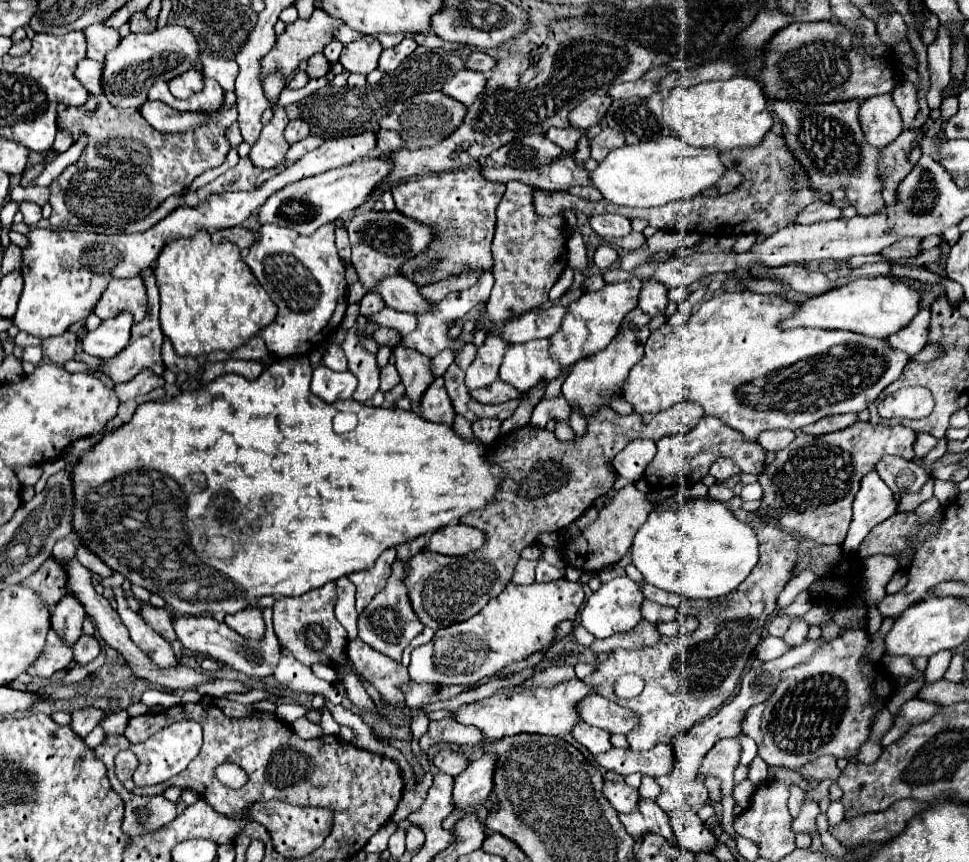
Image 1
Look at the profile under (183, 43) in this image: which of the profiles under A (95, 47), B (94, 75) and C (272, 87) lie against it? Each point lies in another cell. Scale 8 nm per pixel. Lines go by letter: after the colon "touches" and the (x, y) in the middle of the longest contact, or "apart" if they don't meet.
A: touches (112, 49)
B: touches (102, 79)
C: apart

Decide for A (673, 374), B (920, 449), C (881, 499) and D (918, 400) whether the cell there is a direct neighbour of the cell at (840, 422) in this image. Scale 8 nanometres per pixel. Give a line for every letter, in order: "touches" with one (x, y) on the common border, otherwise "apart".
A: touches (828, 416)
B: apart
C: apart
D: apart

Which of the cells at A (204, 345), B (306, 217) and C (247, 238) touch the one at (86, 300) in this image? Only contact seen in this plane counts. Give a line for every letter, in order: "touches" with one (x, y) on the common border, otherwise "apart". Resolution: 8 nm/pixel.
A: touches (177, 238)
B: touches (308, 177)
C: touches (226, 227)

